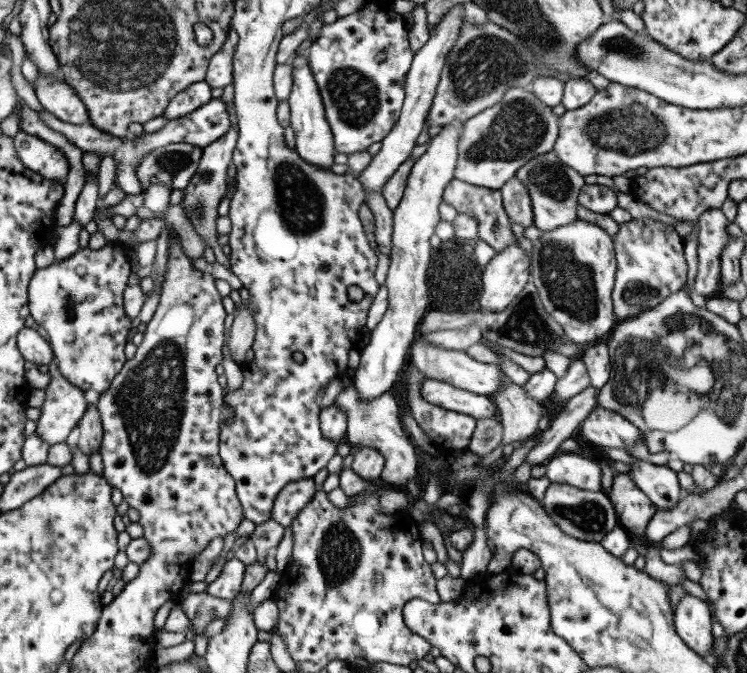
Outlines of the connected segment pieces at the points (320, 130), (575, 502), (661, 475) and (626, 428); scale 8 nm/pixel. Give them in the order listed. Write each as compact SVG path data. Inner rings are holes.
M293 55L289 64L292 66L291 76L293 82L286 102L289 106L289 127L291 127L294 134L294 151L301 160L317 168L329 170L336 152L332 141L332 132L327 120L325 120L323 104L319 97L317 85L303 55L297 55L297 57Z
M550 483L539 502L545 516L563 532L576 539L587 542L599 542L607 532L618 525L618 521L606 494L603 494L603 506L597 506L595 494L583 494L575 487Z
M636 460L634 464L627 464L629 472L627 478L633 482L633 486L637 486L637 490L641 490L642 494L651 501L656 509L671 509L677 505L679 499L683 498L680 493L676 473L665 465L653 465L647 461Z
M595 406L578 426L576 435L599 448L619 448L627 452L642 434L620 414Z

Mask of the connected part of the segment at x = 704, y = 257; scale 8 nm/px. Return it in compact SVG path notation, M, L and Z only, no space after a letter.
M709 209L703 211L697 218L696 226L698 227L697 234L697 270L694 278L693 287L697 294L707 298L714 296L720 286L720 254L721 248L727 245L728 237L731 237L725 231L728 220L721 212L721 209Z

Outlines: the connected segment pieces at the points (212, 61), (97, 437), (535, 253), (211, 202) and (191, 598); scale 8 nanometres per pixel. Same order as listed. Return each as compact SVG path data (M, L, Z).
M230 29L220 50L209 57L204 81L211 88L223 88L232 84L232 54L237 40L237 34Z
M88 404L83 416L76 424L77 430L79 430L76 447L86 456L91 453L99 454L99 444L101 444L103 431L99 415L96 406Z
M577 218L556 229L542 231L538 240L532 242L529 279L537 289L538 300L541 301L543 308L554 318L562 328L565 337L569 338L571 342L586 347L591 346L603 334L607 334L611 330L611 326L618 321L613 314L610 299L615 271L612 236L607 235L599 223L591 223Z
M230 126L230 129L223 136L214 140L211 144L205 146L205 148L202 148L202 153L197 163L197 170L182 190L183 197L178 202L179 208L188 217L189 224L197 232L201 241L203 241L203 245L212 249L216 261L227 268L230 266L228 256L223 255L223 252L220 251L219 244L217 244L215 223L218 217L217 204L219 204L220 200L224 198L224 194L226 194L226 186L228 186L226 170L227 166L229 166L237 137L238 131Z
M207 592L188 594L179 607L189 619L194 632L193 653L203 656L207 646L208 622L215 619L223 619L231 610L232 601L215 598Z

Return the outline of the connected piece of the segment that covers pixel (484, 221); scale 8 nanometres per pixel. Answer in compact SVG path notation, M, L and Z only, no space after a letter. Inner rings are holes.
M451 179L443 189L442 200L449 206L453 206L457 212L471 215L478 222L478 238L485 241L495 251L495 255L503 251L505 247L511 245L515 240L509 227L510 220L502 207L499 189L491 190L485 187L473 186L457 179Z

